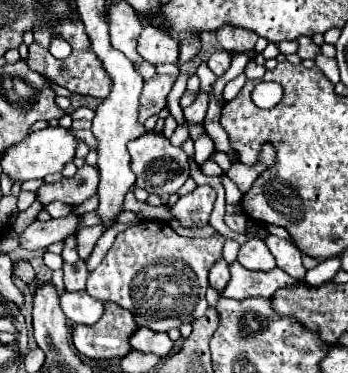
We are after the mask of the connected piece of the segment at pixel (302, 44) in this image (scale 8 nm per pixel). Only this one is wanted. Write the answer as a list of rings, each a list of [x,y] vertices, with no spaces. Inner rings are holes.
[[[299,36],[297,42],[299,42],[297,54],[299,54],[303,60],[305,60],[305,58],[315,58],[315,56],[319,54],[319,46],[317,46],[309,36]]]

